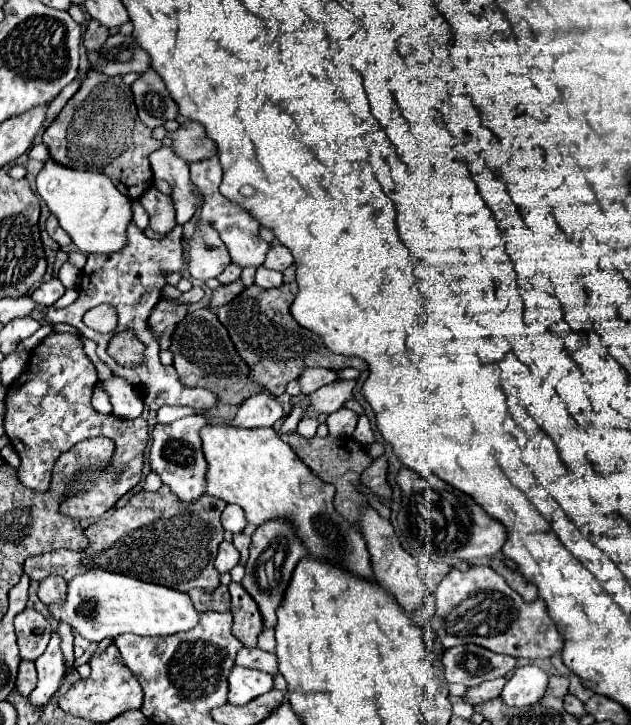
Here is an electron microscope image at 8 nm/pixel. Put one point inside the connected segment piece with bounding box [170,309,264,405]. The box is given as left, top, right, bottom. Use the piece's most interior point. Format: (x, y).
(204, 356)

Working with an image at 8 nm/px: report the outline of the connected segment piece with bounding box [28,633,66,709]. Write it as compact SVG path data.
M52 633L48 649L44 651L44 655L40 655L40 659L36 659L34 665L38 671L38 683L36 683L34 691L28 695L28 701L36 709L40 709L56 693L56 689L60 687L60 681L64 677L64 671L66 671L64 657L60 651L60 635L58 633Z

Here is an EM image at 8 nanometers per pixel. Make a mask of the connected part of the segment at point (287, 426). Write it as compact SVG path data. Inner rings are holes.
M296 407L284 421L282 421L282 425L280 425L280 429L278 429L278 435L284 435L284 433L292 433L292 431L296 431L296 425L298 425L298 421L302 419L302 407Z

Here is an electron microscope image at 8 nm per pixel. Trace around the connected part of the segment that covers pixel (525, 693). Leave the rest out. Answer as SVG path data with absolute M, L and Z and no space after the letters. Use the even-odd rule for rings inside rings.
M536 665L518 667L506 681L500 699L508 707L526 707L530 703L540 701L546 687L548 687L548 675L540 667Z

